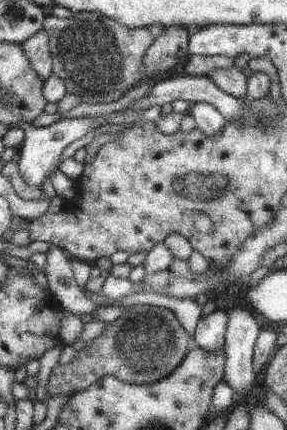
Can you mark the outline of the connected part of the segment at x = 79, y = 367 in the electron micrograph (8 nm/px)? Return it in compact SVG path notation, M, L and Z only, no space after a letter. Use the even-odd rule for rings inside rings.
M154 305L126 306L115 321L106 325L103 335L77 351L70 362L57 363L47 383L48 396L70 391L76 393L107 375L114 375L128 384L155 383L171 375L180 365L187 355L190 339L170 309Z

